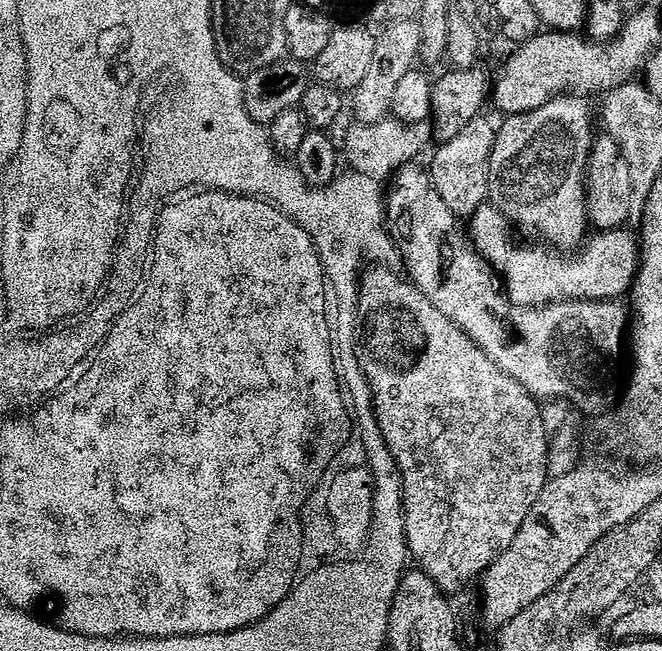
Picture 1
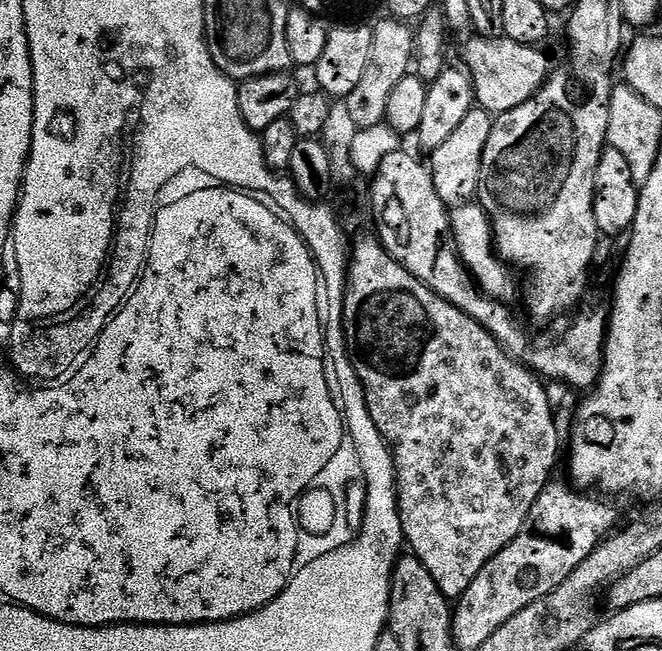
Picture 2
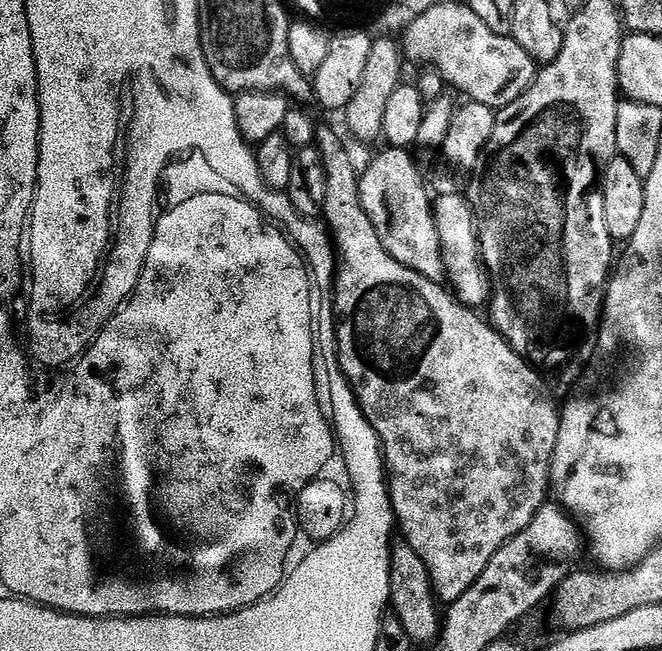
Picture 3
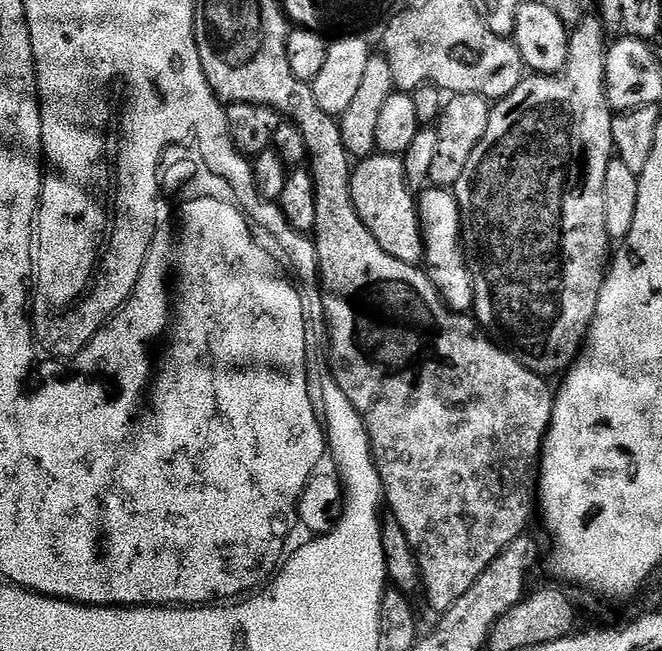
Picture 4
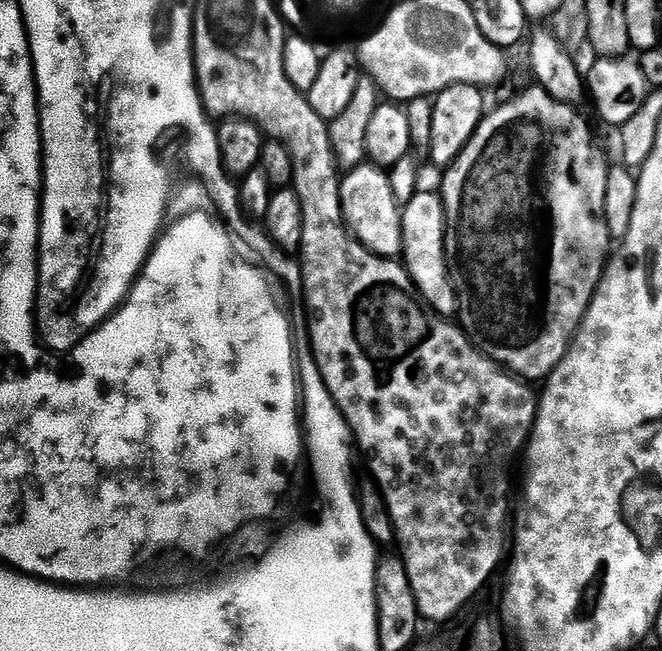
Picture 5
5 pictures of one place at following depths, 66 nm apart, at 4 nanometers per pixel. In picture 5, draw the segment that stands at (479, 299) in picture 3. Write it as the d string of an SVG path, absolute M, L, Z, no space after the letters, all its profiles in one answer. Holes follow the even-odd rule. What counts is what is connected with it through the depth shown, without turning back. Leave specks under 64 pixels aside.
M417 191L416 196L410 198L408 204L403 205L404 250L402 263L434 311L441 314L452 314L452 311L455 308L457 311L458 308L458 288L454 283L454 276L450 271L450 261L444 247L446 231L444 201L435 191L432 192Z

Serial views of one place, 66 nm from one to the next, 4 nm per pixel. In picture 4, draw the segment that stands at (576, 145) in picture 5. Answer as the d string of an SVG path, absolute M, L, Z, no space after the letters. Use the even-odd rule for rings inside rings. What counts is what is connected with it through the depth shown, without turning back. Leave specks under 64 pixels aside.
M589 14L584 20L571 29L568 38L568 61L561 72L555 74L528 74L524 81L513 90L505 100L495 101L488 114L486 134L478 146L474 146L474 154L470 154L470 162L466 162L466 170L462 170L462 178L454 186L454 195L460 211L460 243L464 245L464 260L468 263L474 298L472 312L474 319L497 344L508 349L517 360L529 370L540 376L551 377L551 372L563 374L571 368L579 356L584 341L588 339L588 327L594 322L594 314L598 310L598 298L602 294L604 277L610 263L610 241L606 234L606 210L602 202L602 186L606 183L606 166L614 159L614 138L612 137L612 121L614 113L608 106L604 89L604 53L606 51L606 29L599 15Z

